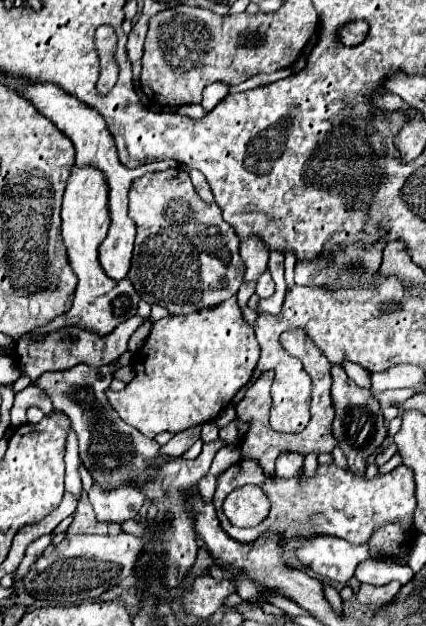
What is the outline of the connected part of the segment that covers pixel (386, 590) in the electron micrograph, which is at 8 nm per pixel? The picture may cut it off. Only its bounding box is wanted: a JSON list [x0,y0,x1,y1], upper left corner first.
[357,581,401,607]

